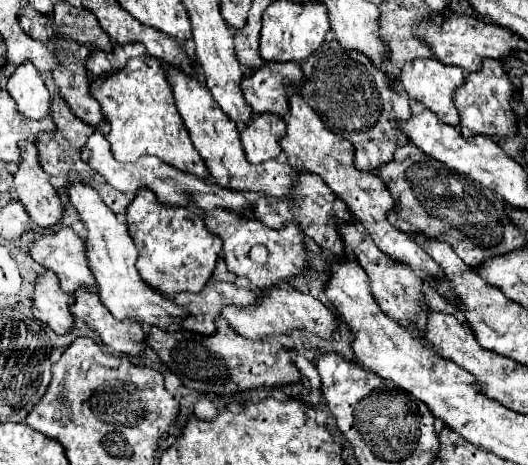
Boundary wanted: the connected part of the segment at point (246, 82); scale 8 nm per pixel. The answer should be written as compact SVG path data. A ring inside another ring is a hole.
M265 63L243 79L241 89L253 113L275 113L283 117L289 113L285 87L291 85L299 91L303 81L305 75L297 63Z

